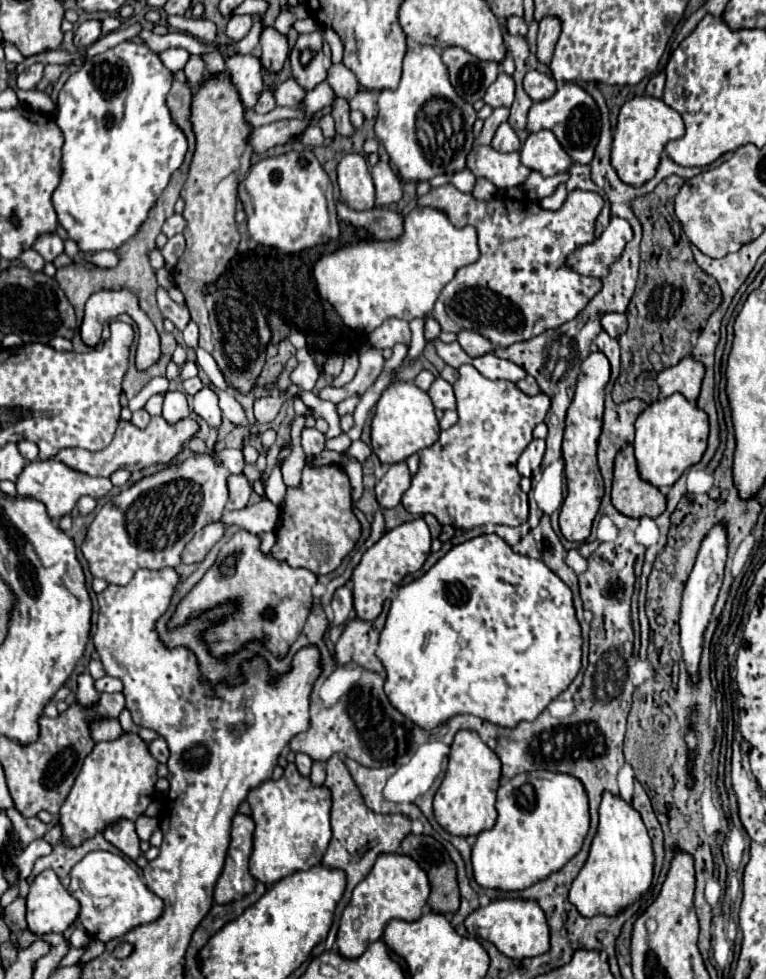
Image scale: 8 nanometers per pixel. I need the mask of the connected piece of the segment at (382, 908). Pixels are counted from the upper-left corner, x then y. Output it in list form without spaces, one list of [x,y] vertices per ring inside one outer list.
[[[380,853],[368,877],[356,885],[352,899],[342,913],[336,945],[342,957],[354,959],[364,953],[364,949],[382,937],[382,931],[390,919],[416,921],[422,917],[426,899],[430,895],[430,881],[424,869],[404,853]]]

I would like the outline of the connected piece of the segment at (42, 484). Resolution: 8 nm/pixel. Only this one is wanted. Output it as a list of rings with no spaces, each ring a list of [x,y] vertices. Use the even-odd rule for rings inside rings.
[[[36,459],[36,461],[28,463],[24,467],[24,471],[20,473],[20,477],[16,481],[16,489],[18,489],[18,495],[22,495],[22,497],[34,497],[34,499],[42,501],[48,509],[50,519],[58,521],[62,515],[70,513],[76,507],[78,497],[90,495],[94,499],[100,499],[100,497],[108,495],[108,491],[112,489],[112,483],[110,483],[110,479],[104,479],[104,477],[88,477],[78,471],[72,471],[70,467],[66,467],[64,463],[60,463],[56,459],[48,459],[48,461]]]

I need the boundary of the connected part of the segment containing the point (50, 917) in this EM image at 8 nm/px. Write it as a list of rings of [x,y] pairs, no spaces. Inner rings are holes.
[[[44,869],[30,883],[26,895],[28,929],[38,937],[44,933],[62,933],[80,911],[80,903],[64,889],[52,869]]]

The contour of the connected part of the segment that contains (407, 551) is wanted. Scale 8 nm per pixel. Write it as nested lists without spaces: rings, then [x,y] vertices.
[[[414,519],[408,523],[402,523],[390,531],[386,531],[376,545],[372,545],[360,559],[358,567],[352,573],[352,593],[354,593],[354,609],[356,615],[362,621],[374,621],[380,611],[384,601],[390,597],[390,593],[398,587],[398,583],[410,575],[416,573],[428,553],[430,553],[430,531],[424,523],[424,519]]]

